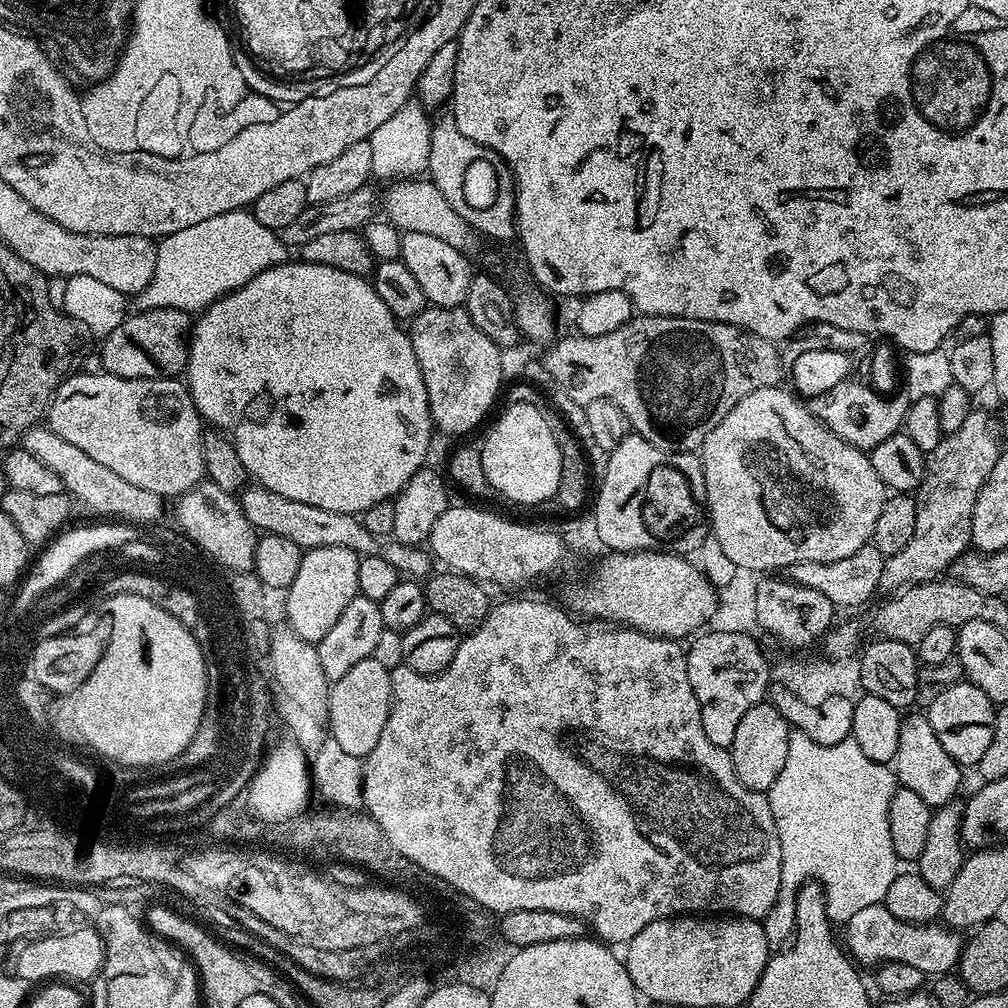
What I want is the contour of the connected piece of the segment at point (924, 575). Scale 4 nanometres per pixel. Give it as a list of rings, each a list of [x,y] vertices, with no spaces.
[[[974,410],[966,414],[958,430],[945,434],[938,446],[926,453],[924,477],[914,493],[918,510],[914,534],[898,554],[885,559],[880,583],[885,593],[892,594],[909,584],[925,584],[927,580],[943,577],[954,561],[969,551],[974,502],[978,502],[978,494],[986,478],[990,478],[990,470],[994,470],[1001,451],[995,418],[988,412]]]

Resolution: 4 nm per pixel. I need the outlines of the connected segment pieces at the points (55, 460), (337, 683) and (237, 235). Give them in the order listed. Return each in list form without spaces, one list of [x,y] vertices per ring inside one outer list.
[[[46,426],[30,429],[24,433],[22,447],[30,450],[30,454],[34,454],[34,458],[38,458],[38,462],[45,464],[49,470],[54,470],[54,474],[62,478],[62,486],[69,497],[76,502],[81,500],[90,511],[100,515],[97,517],[111,518],[113,521],[135,526],[155,525],[161,519],[159,516],[164,512],[165,497],[154,494],[154,490],[142,490],[142,486],[126,482],[126,478],[102,466],[102,462],[94,462],[90,454],[78,450],[78,446],[66,442],[66,438],[58,438],[54,430]]]
[[[368,657],[358,662],[343,677],[333,681],[329,689],[327,724],[330,724],[330,736],[338,746],[361,760],[365,759],[378,744],[379,735],[389,716],[392,701],[391,671],[377,659]]]
[[[240,209],[206,218],[195,226],[188,226],[179,232],[163,237],[156,248],[154,277],[147,284],[146,290],[140,292],[139,307],[146,309],[181,309],[189,314],[205,310],[214,301],[228,295],[257,276],[262,270],[287,261],[287,245],[277,234],[266,229],[251,211]]]

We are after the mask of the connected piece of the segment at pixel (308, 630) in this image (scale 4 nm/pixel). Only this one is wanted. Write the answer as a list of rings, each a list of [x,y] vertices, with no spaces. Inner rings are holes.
[[[318,546],[304,552],[302,566],[298,566],[298,574],[286,590],[285,596],[288,597],[284,600],[284,612],[288,615],[287,627],[298,634],[298,638],[314,645],[326,638],[330,626],[338,622],[342,610],[346,610],[346,606],[350,606],[358,594],[359,561],[356,552],[346,550],[346,546]]]

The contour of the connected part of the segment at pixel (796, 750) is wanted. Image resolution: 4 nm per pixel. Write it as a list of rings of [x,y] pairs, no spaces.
[[[793,731],[786,766],[782,766],[782,774],[778,774],[774,786],[766,793],[774,822],[778,826],[778,842],[782,846],[780,896],[762,921],[769,945],[783,945],[793,935],[796,926],[796,895],[800,887],[809,882],[824,888],[826,914],[836,926],[847,925],[848,920],[858,914],[858,910],[884,902],[886,890],[890,890],[890,882],[894,882],[898,874],[894,842],[890,842],[888,817],[890,798],[894,798],[897,787],[895,771],[889,765],[875,764],[866,758],[858,742],[851,738],[834,746],[822,746],[806,738],[806,734]]]

